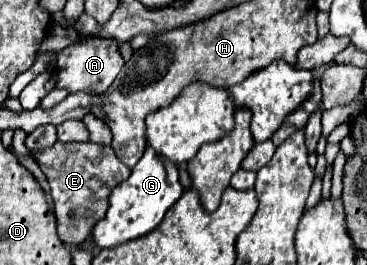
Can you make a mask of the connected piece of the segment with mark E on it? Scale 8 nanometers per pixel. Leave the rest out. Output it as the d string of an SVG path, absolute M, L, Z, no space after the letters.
M56 142L44 150L32 150L30 156L38 162L48 178L50 194L58 218L58 236L64 244L80 246L98 220L106 216L110 192L130 176L130 168L122 164L110 146L100 144L64 144Z

